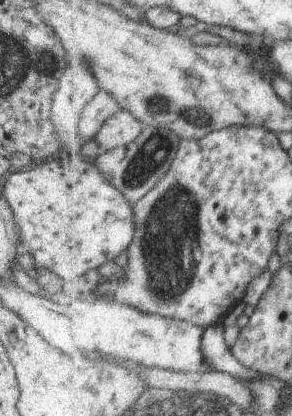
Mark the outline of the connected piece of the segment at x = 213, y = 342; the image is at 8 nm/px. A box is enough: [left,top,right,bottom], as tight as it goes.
[201,323,266,381]

